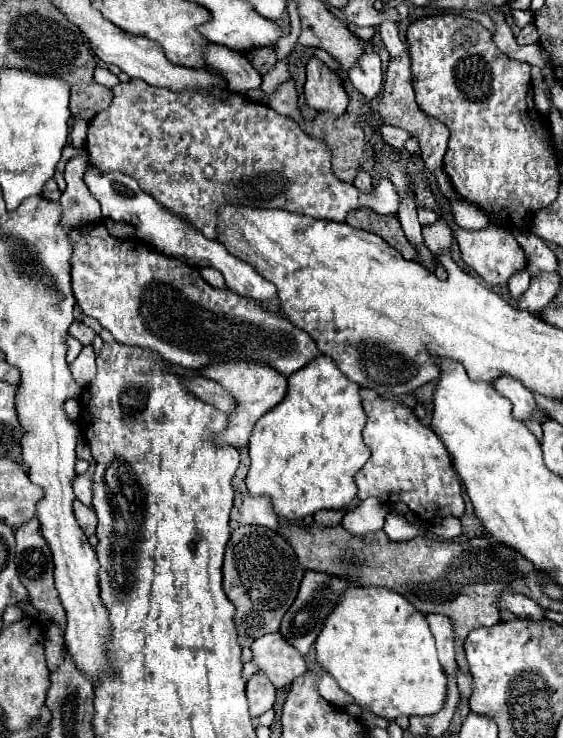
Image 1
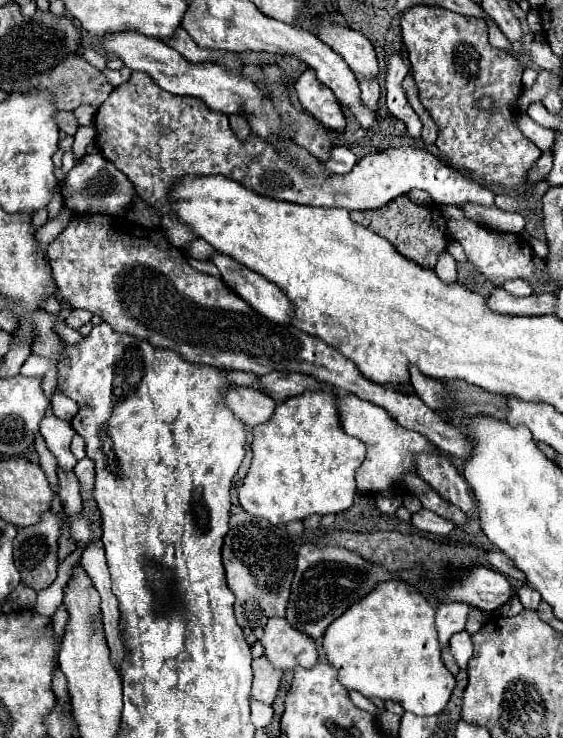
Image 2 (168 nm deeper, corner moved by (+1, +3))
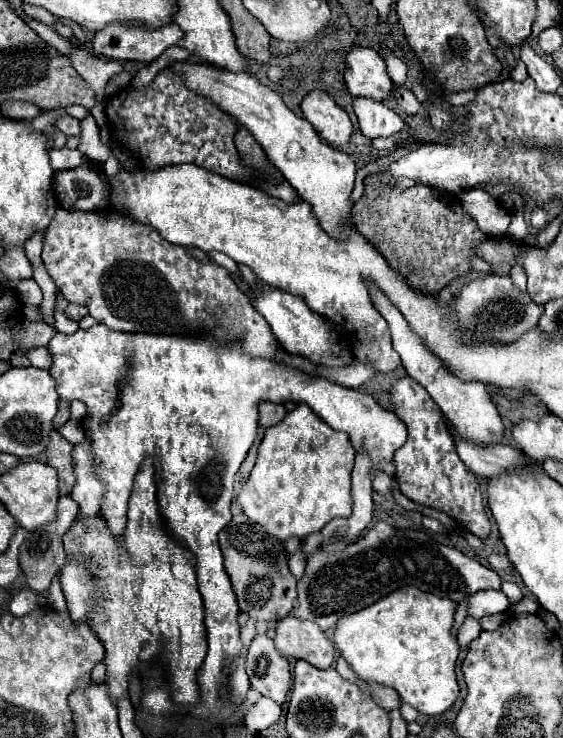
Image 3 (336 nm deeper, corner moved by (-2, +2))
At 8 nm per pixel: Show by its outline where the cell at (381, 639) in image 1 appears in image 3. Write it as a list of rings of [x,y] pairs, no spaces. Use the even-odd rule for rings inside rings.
[[[403,586],[373,606],[337,622],[335,646],[361,680],[391,686],[403,702],[425,716],[445,712],[459,696],[455,660],[459,644],[453,636],[457,604],[413,586]]]

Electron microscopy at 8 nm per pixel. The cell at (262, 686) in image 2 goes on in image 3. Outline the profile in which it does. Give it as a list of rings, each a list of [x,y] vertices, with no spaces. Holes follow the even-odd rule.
[[[257,634],[253,638],[247,652],[245,670],[251,680],[251,686],[259,694],[275,700],[277,704],[285,702],[293,686],[289,662],[277,652],[273,640],[267,634]]]

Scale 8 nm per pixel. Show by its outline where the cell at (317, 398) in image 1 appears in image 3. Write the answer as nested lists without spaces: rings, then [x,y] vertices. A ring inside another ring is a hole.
[[[299,404],[277,426],[265,430],[257,462],[235,502],[277,540],[305,540],[309,534],[323,530],[333,518],[351,514],[353,458],[355,448],[349,436],[329,428],[307,404]]]

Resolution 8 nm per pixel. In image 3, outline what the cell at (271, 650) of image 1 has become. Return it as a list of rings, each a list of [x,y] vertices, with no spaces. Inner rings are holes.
[[[295,616],[279,620],[275,646],[287,658],[301,658],[317,668],[331,668],[335,664],[335,644],[309,620],[299,620]]]

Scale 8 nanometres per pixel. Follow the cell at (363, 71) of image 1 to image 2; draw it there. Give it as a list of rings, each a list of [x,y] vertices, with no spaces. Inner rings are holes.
[[[376,79],[360,81],[360,91],[362,91],[362,103],[368,105],[370,109],[378,109],[378,97],[380,97],[378,81]]]

